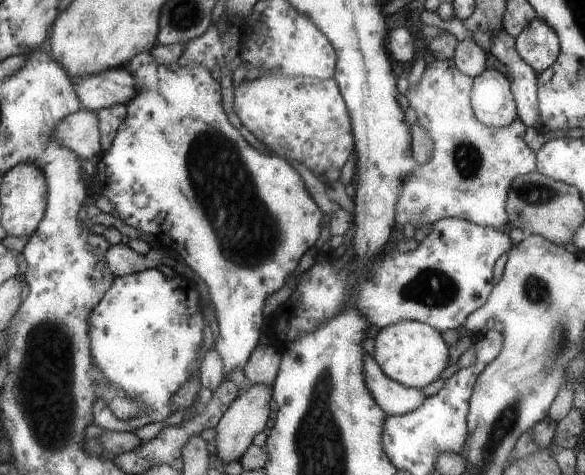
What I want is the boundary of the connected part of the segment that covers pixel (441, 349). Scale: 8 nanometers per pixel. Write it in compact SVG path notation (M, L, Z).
M401 321L380 328L375 335L373 358L388 379L419 389L441 374L441 370L447 366L447 352L450 350L447 350L447 344L436 328L417 321Z

